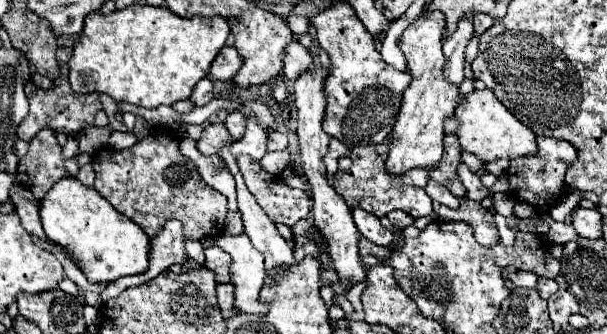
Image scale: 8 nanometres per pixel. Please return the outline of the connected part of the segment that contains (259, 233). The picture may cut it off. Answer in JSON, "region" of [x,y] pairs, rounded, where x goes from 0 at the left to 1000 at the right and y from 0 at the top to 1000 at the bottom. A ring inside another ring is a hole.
{"region":[[[379,440],[366,446],[366,458],[359,458],[379,518],[389,536],[389,572],[392,572],[392,620],[399,638],[399,662],[402,662],[402,698],[412,710],[415,734],[435,757],[438,769],[438,805],[442,817],[465,805],[465,799],[478,799],[484,793],[484,763],[481,746],[474,740],[474,728],[468,722],[468,710],[455,692],[451,662],[428,626],[428,614],[418,602],[418,584],[405,566],[402,542],[399,542],[399,518],[389,494],[389,476],[379,458]]]}

